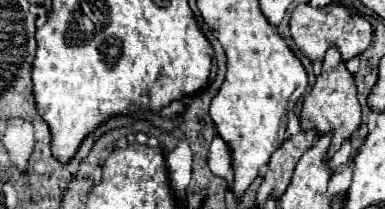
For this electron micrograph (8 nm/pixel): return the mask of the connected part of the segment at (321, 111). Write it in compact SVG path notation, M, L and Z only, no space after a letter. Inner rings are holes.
M332 46L324 56L322 72L316 78L314 88L304 98L302 112L300 112L302 130L314 128L314 130L318 130L318 134L326 134L326 132L334 130L334 138L332 138L332 144L328 148L328 158L332 158L332 154L340 148L340 144L346 138L350 138L354 134L354 130L358 130L360 118L362 118L362 106L358 102L358 90L356 90L354 74L346 68L346 62L340 58L340 52L336 50L336 46Z

